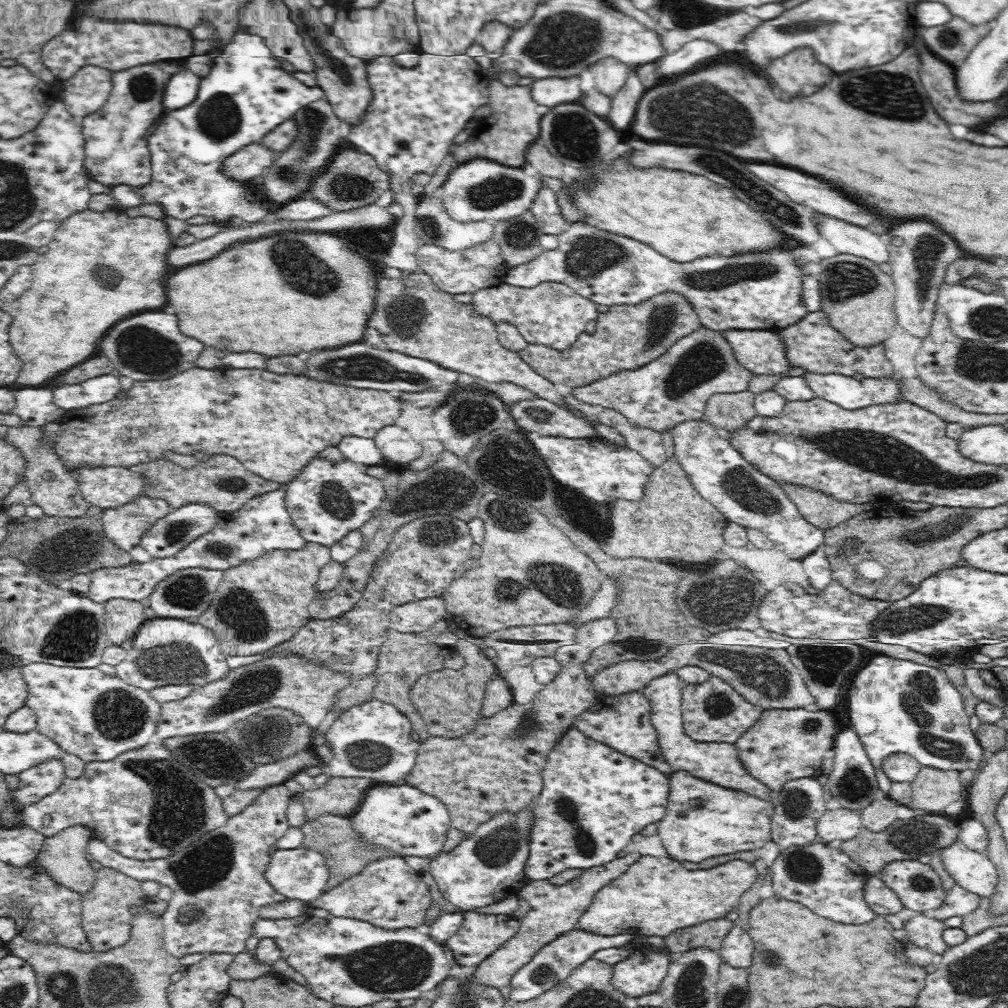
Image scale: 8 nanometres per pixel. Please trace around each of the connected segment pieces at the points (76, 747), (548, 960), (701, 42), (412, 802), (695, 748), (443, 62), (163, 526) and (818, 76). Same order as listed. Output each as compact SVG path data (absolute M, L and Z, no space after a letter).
M38 661L24 664L21 673L27 687L25 706L35 713L35 728L52 737L67 754L86 763L106 762L152 743L161 704L151 692L129 686L116 675L107 676L97 667L63 667Z
M571 930L562 933L558 938L538 949L532 960L514 973L514 976L511 978L509 999L515 1005L519 1005L522 1001L532 1000L548 989L551 989L556 983L564 980L574 968L580 966L586 960L592 959L592 956L599 950L620 948L625 945L631 946L631 940L636 937L632 934L602 936L602 934L594 934L585 930Z
M706 39L692 40L692 42L684 44L678 52L660 58L657 74L660 74L662 78L669 78L674 74L690 72L720 54L722 54L722 50L714 42Z
M375 783L365 792L358 812L350 817L354 831L363 842L382 846L400 856L430 857L442 853L446 833L451 828L446 805L435 796L426 794L413 785L378 786Z
M665 672L657 677L641 691L650 700L653 709L652 722L657 729L661 754L674 771L686 771L692 776L705 780L731 791L742 791L743 794L760 800L771 800L773 790L768 788L757 777L750 775L738 757L737 746L729 743L695 743L683 732L682 721L682 690L685 688L676 673Z
M419 52L419 64L414 68L404 68L390 56L368 60L367 64L369 83L373 88L373 102L369 104L360 126L350 127L347 141L360 148L360 152L370 155L378 168L389 176L389 189L394 192L393 205L406 218L415 214L421 199L414 196L410 189L412 176L418 172L432 175L438 170L446 154L449 154L454 137L462 132L474 112L489 102L491 75L465 52L450 56Z
M194 502L179 506L177 509L167 513L165 517L155 521L151 528L139 538L139 545L149 552L153 561L162 557L174 556L180 552L188 543L192 543L198 536L205 535L217 526L222 514L213 505L205 502Z
M796 48L790 54L772 60L766 70L778 88L788 94L796 94L806 84L822 86L832 76L832 70L814 58L812 48Z

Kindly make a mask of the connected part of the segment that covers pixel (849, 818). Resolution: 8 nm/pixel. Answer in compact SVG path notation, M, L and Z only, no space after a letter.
M838 809L828 810L816 822L816 843L841 843L850 840L859 834L862 828L862 816L860 811Z

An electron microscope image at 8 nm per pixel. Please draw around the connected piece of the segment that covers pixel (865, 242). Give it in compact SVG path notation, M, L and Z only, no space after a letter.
M820 214L819 216L823 218L819 234L826 240L830 240L834 246L842 248L842 252L846 252L848 246L852 246L852 252L848 252L848 255L854 254L854 256L870 260L874 264L890 260L888 247L882 241L883 236L860 226L846 223L844 220Z

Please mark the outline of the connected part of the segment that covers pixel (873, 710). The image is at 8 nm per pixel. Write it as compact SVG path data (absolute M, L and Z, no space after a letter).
M881 653L872 656L874 658L870 658L865 667L855 673L854 680L844 692L844 700L850 708L851 728L858 734L867 756L877 771L878 788L888 796L893 782L887 778L881 766L886 758L895 753L912 756L922 767L932 767L939 771L980 771L988 755L970 728L970 720L964 710L964 699L948 680L944 670Z

